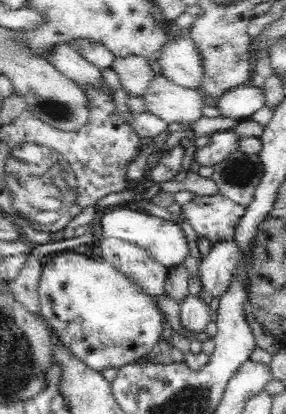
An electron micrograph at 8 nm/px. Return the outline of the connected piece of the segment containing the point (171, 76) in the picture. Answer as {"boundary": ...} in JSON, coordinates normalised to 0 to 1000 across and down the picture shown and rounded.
{"boundary":[[[654,82],[633,92],[594,92],[591,101],[573,111],[566,133],[549,150],[563,162],[556,179],[573,181],[594,198],[650,213],[689,215],[706,208],[706,193],[713,193],[710,147],[696,123],[685,118],[678,97]]]}

